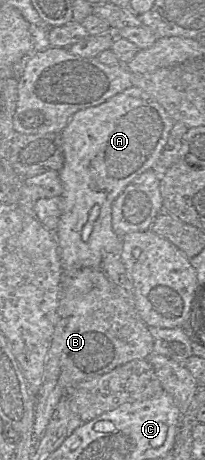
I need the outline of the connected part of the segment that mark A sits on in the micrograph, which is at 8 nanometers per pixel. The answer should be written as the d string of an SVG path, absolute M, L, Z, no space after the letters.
M131 86L105 102L75 112L61 132L64 164L58 171L62 183L62 210L54 230L65 286L86 292L96 282L104 255L120 255L122 237L112 228L112 203L124 188L146 170L157 168L161 152L175 121L147 92Z

